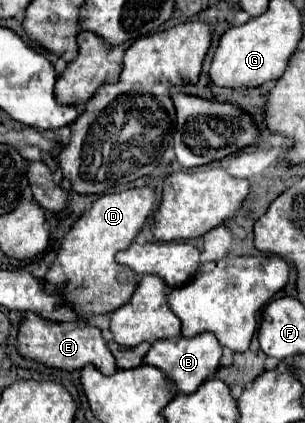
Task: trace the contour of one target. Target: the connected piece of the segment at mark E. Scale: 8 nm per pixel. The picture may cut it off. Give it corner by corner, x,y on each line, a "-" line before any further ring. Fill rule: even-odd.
26,313
22,319
20,333
18,333
18,351
30,359
36,359
50,367
58,367
58,369
66,369
66,371
80,369
88,363
100,367
100,371
104,375
112,375
118,371
116,359
114,359
112,351
108,349
108,341
102,337
102,331
98,327
92,327
92,325
66,327
62,323
48,321
36,313

